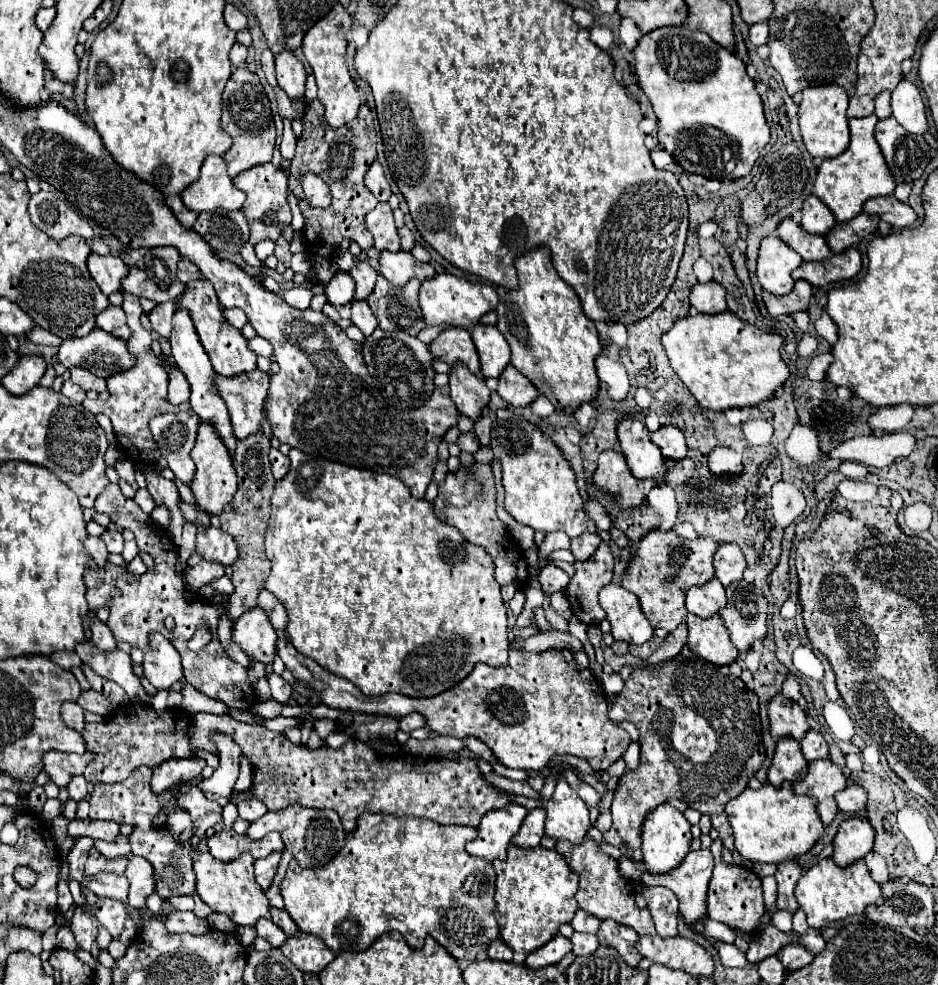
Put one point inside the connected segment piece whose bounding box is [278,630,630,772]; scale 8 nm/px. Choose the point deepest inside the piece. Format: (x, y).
(541, 704)

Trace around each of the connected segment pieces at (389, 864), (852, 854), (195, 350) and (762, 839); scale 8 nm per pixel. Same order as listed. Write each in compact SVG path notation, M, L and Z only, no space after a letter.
M366 812L366 816L360 816L358 818L358 824L354 828L354 832L348 832L346 834L346 840L344 840L344 846L340 848L338 856L334 856L328 864L320 866L320 868L302 868L296 860L290 862L290 868L286 872L286 878L284 882L280 884L280 892L282 892L282 898L284 898L284 908L286 912L292 916L292 920L298 924L298 928L302 932L310 932L310 934L316 934L320 936L326 946L330 946L332 952L346 952L346 950L366 950L378 936L382 936L384 932L390 932L390 930L396 930L400 932L406 942L410 944L410 948L422 948L424 944L424 936L430 934L438 944L442 944L456 960L462 960L462 962L472 962L476 960L482 952L486 952L488 944L492 940L498 938L498 922L494 918L494 868L490 862L482 860L482 858L474 858L470 854L466 854L464 850L464 844L474 840L476 838L476 828L470 828L470 826L442 826L442 824L434 824L426 818L414 818L414 816L390 816L390 814L372 814L372 812Z
M848 818L840 824L834 836L834 862L848 866L854 860L864 858L874 844L874 828L866 818Z
M180 308L176 314L174 314L174 328L172 328L172 334L170 334L170 346L172 346L172 356L178 364L178 368L186 374L188 382L190 382L190 388L192 388L192 396L190 396L190 404L192 404L192 410L206 422L212 422L216 432L220 434L220 438L224 440L226 448L230 450L230 454L234 454L234 448L236 448L236 438L232 434L232 424L230 424L230 416L228 416L228 410L226 410L226 404L224 400L214 392L214 386L212 386L212 378L214 378L214 370L212 370L212 364L202 348L202 342L198 340L198 332L194 332L194 324L190 320L190 314L186 312L186 308Z
M764 782L758 790L746 788L726 804L726 814L736 838L736 850L750 862L784 862L808 852L824 834L824 824L812 796L798 796L790 782L780 788Z

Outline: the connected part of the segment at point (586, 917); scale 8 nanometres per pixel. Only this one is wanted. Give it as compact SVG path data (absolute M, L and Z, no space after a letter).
M578 910L576 916L572 918L572 926L576 932L588 932L588 934L596 934L598 926L600 926L600 920L584 910Z

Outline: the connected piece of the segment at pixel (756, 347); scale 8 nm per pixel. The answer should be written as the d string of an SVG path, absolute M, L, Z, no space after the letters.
M722 312L720 316L706 316L706 314L686 316L686 318L678 320L662 336L662 344L666 348L670 366L678 374L678 378L688 386L688 390L692 392L692 396L698 400L700 406L714 410L714 412L724 412L730 408L758 406L758 404L770 400L770 396L776 394L790 376L790 372L780 356L782 338L778 334L768 334L748 322L742 322L732 312Z

